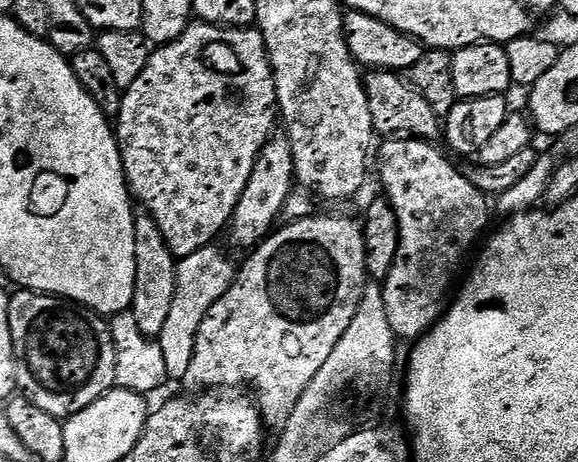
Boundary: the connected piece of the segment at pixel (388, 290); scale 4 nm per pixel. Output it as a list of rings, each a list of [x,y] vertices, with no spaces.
[[[397,136],[386,142],[389,143],[381,150],[381,182],[385,185],[384,195],[399,220],[399,252],[395,254],[395,264],[383,284],[383,299],[387,319],[390,320],[396,337],[416,340],[428,334],[445,313],[447,303],[454,293],[453,281],[456,280],[465,257],[474,253],[473,245],[477,241],[480,243],[490,229],[491,202],[485,193],[471,184],[468,173],[460,174],[453,167],[454,159],[444,149],[441,151],[439,147],[433,146],[437,144],[432,141]]]

